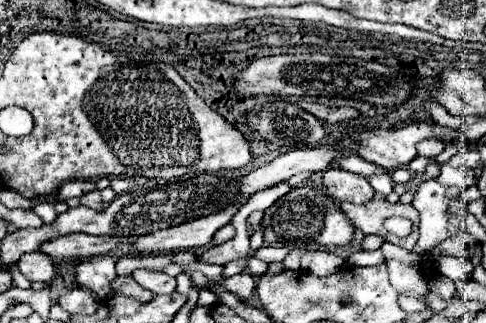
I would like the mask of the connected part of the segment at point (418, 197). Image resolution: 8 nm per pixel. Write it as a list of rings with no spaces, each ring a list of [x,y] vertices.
[[[437,178],[421,182],[415,192],[413,206],[421,214],[419,242],[415,250],[419,250],[419,254],[427,254],[449,236],[447,234],[447,218],[449,218],[447,188]]]

